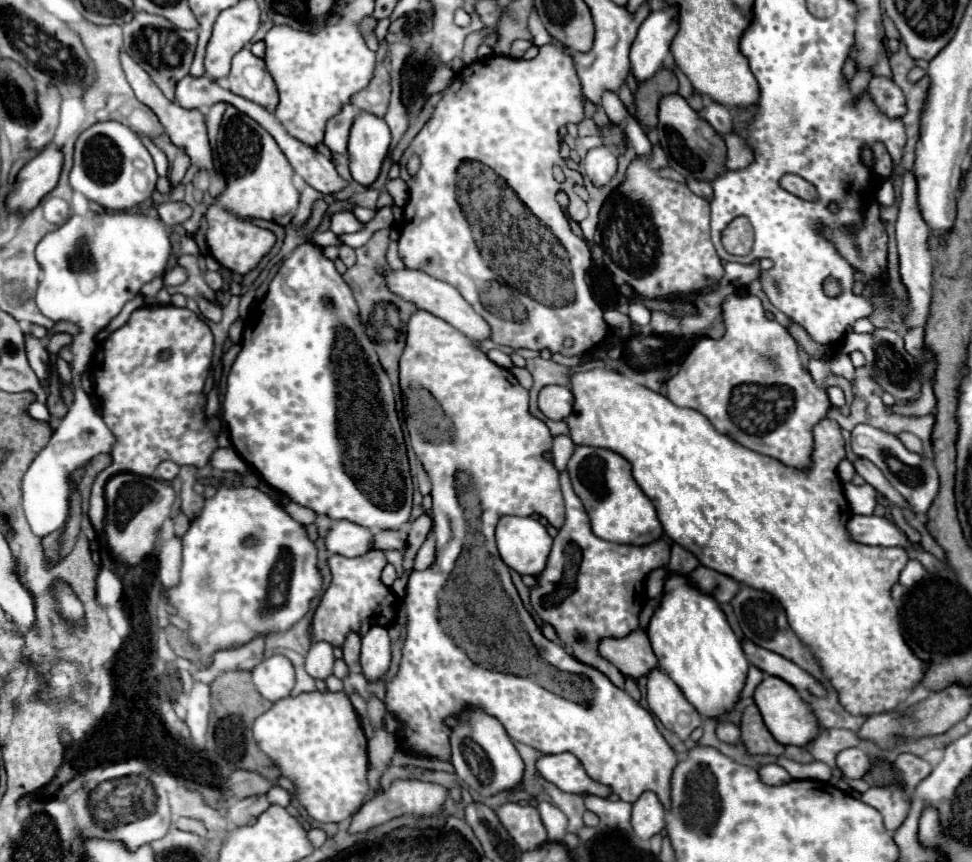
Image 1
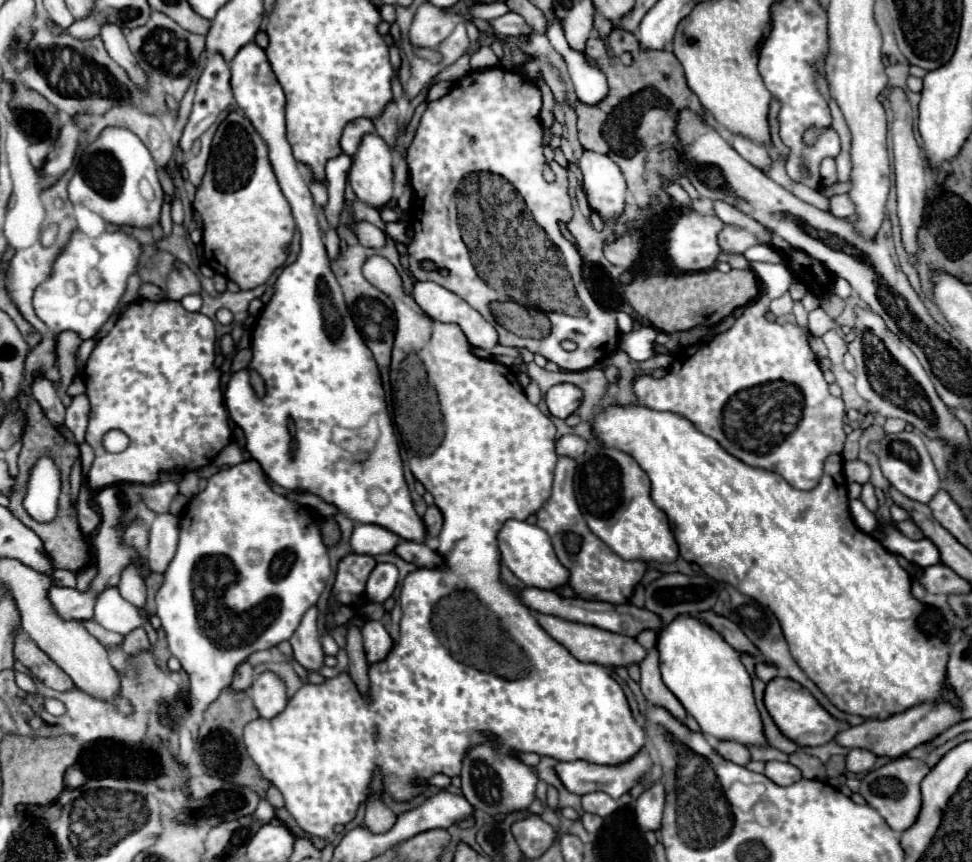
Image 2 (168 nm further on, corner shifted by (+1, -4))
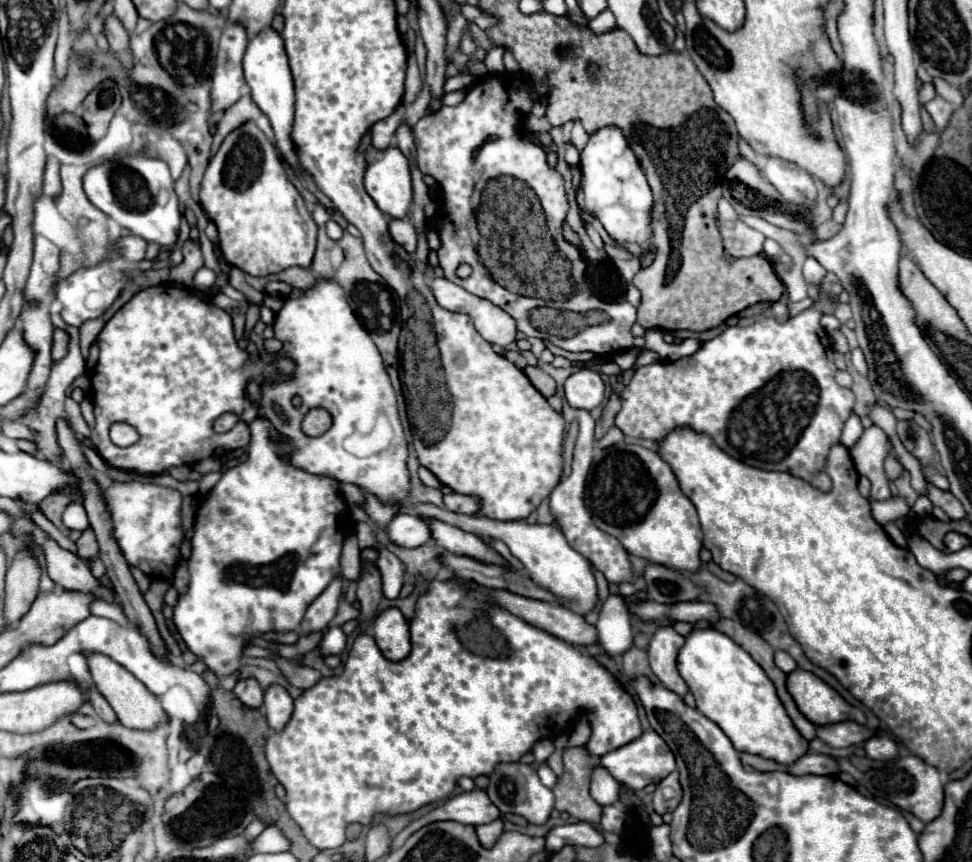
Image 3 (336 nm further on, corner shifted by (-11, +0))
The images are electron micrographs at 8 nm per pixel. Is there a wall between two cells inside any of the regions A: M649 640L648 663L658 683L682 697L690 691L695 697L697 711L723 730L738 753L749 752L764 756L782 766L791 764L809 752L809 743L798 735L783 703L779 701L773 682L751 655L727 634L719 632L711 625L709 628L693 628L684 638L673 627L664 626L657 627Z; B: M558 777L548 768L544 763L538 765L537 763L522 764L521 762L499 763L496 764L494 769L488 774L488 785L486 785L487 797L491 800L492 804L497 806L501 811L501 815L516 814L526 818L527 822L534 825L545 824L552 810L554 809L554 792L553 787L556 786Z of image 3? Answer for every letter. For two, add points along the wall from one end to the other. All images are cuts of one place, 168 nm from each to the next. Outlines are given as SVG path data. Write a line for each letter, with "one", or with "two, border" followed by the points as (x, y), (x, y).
A: two, border (684, 638), (677, 652), (675, 667), (688, 690)
B: two, border (538, 765), (538, 778), (546, 787), (551, 789)

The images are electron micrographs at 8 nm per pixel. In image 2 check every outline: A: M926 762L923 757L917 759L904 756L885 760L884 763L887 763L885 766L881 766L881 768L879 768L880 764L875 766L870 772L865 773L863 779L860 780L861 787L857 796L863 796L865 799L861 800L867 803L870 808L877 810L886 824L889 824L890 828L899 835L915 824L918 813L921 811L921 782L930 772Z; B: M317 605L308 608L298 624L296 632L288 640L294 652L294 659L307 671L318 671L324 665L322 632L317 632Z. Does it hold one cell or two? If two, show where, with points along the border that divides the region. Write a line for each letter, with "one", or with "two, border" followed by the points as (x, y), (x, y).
A: one
B: one

